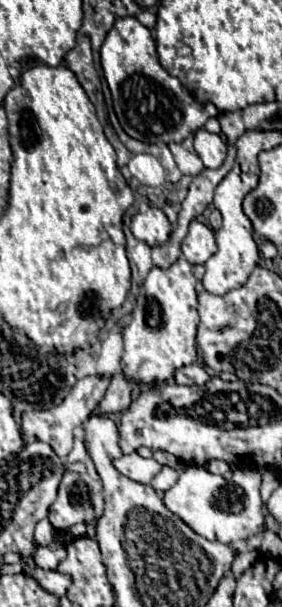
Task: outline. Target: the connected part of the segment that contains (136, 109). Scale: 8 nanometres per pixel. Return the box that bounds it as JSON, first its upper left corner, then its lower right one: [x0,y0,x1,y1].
[101,17,219,143]

